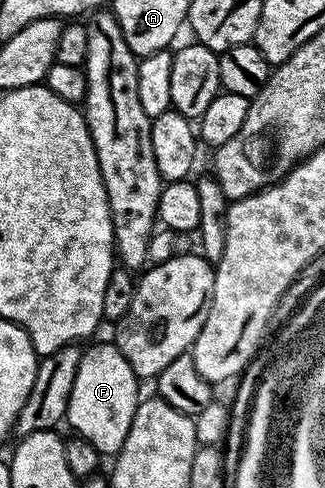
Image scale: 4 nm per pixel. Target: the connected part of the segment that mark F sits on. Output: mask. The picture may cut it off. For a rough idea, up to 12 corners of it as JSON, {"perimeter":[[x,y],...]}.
{"perimeter":[[117,343],[83,351],[65,423],[116,454],[140,403]]}

